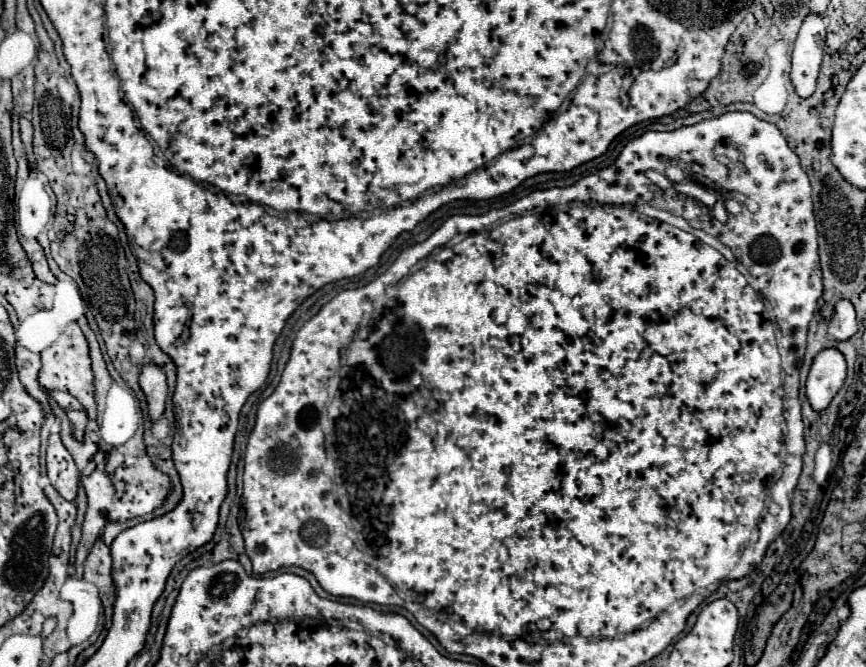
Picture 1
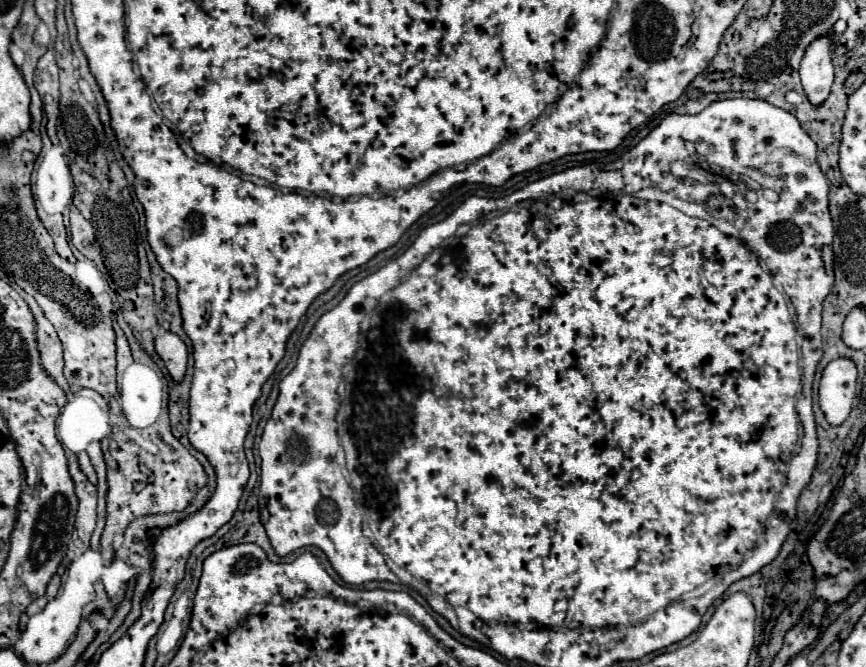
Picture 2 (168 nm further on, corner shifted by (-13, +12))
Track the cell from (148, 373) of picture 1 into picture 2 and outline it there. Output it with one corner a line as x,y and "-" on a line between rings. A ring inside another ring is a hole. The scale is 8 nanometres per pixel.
160,331
160,335
156,337
156,351
166,363
166,369
170,371
172,379
182,381
186,371
186,359
188,359
184,341
172,331

